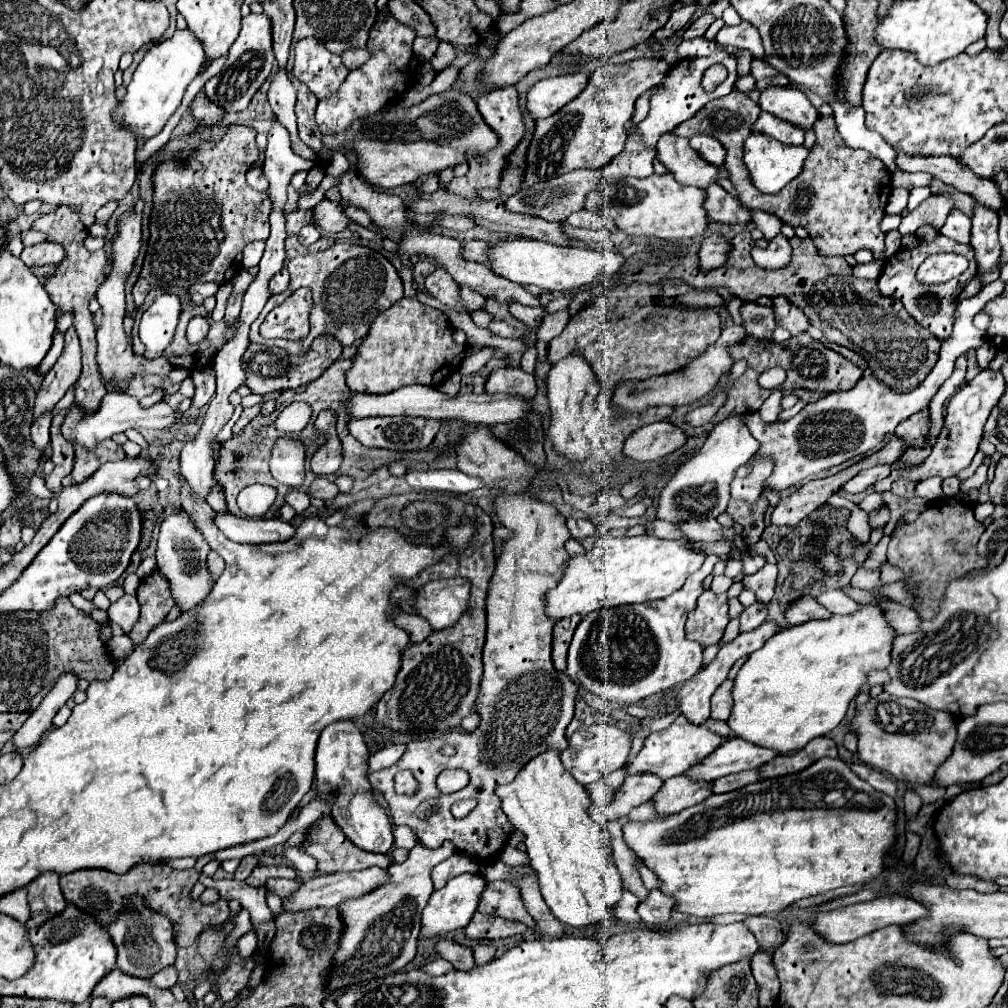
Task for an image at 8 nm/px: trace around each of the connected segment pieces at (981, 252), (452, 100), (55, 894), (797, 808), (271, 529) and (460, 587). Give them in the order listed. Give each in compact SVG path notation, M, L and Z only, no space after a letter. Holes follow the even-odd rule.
M975 202L973 218L971 218L971 248L975 250L975 260L979 268L979 276L983 284L989 284L999 278L997 262L1001 254L1001 246L997 240L997 224L999 214L997 210Z
M455 84L441 92L433 94L417 106L401 108L393 106L385 114L373 114L361 120L355 120L351 130L337 136L323 136L325 146L329 148L327 160L331 160L333 150L341 142L351 142L347 150L357 152L357 172L369 184L377 188L397 188L403 184L413 184L417 178L445 168L453 168L461 162L469 162L467 156L485 156L499 144L495 130L479 116L479 108L471 96L461 92Z
M43 872L37 876L29 886L29 906L31 906L31 920L33 924L43 924L47 918L59 914L67 900L59 888L59 874L57 872Z
M821 758L801 772L765 778L733 792L713 794L701 804L685 808L665 820L627 822L623 826L623 838L643 864L663 880L661 890L675 898L675 910L679 912L701 918L725 912L779 912L801 898L841 886L865 886L883 872L885 856L897 838L897 804L891 796L875 792L877 790L861 780L841 758ZM853 790L867 792L873 804L863 804L861 808L859 800L853 802Z
M217 512L213 522L229 540L241 542L241 544L263 544L263 542L289 540L295 532L295 528L289 522L283 522L281 518L247 520L231 512Z
M449 578L427 582L419 594L417 614L427 618L433 630L451 628L467 612L471 580Z

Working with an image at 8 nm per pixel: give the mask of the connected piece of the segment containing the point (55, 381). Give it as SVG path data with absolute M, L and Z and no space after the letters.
M69 328L65 332L65 346L55 362L55 366L47 372L43 386L37 390L37 400L33 406L33 420L37 420L39 414L53 410L53 406L63 398L63 394L75 384L81 372L81 348L79 338L75 334L75 328Z

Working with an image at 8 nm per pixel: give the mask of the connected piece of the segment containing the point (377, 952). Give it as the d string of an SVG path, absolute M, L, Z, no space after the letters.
M447 840L439 848L423 848L423 844L417 844L405 862L391 864L387 868L391 874L389 884L357 900L347 900L339 906L345 922L345 934L339 942L339 950L335 952L333 970L327 982L329 992L371 978L395 974L415 958L417 936L421 930L421 912L429 896L433 894L431 870L455 852L457 848L451 840Z

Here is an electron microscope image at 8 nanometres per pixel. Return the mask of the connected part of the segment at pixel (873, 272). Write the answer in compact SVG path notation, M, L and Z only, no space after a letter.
M873 260L869 264L855 264L853 276L857 276L857 278L879 278L881 268L883 268L883 264L877 260Z

